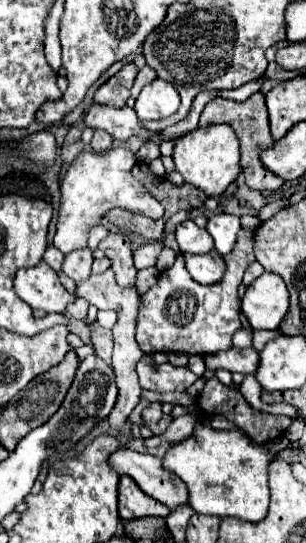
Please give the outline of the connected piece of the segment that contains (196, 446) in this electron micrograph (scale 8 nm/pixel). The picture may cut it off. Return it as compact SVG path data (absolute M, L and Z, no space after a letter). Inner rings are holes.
M198 422L192 436L172 444L164 456L164 470L176 474L186 482L190 492L190 506L198 514L218 518L240 518L248 522L260 522L268 512L268 462L272 454L278 454L289 444L283 436L266 446L254 444L242 432L216 432L208 422Z

